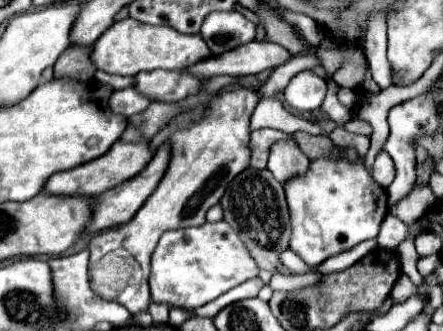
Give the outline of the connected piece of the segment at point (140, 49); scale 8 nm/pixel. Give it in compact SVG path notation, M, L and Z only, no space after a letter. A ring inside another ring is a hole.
M132 17L114 21L110 29L94 43L90 53L90 61L94 61L96 69L102 69L110 75L136 75L140 71L154 71L154 69L186 69L200 59L210 57L210 49L202 41L200 35L184 35L174 31L172 27L162 25L146 25Z

